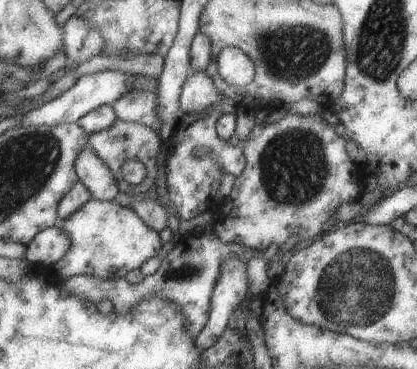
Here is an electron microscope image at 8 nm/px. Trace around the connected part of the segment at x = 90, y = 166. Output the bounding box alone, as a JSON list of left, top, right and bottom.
[75,143,120,201]

